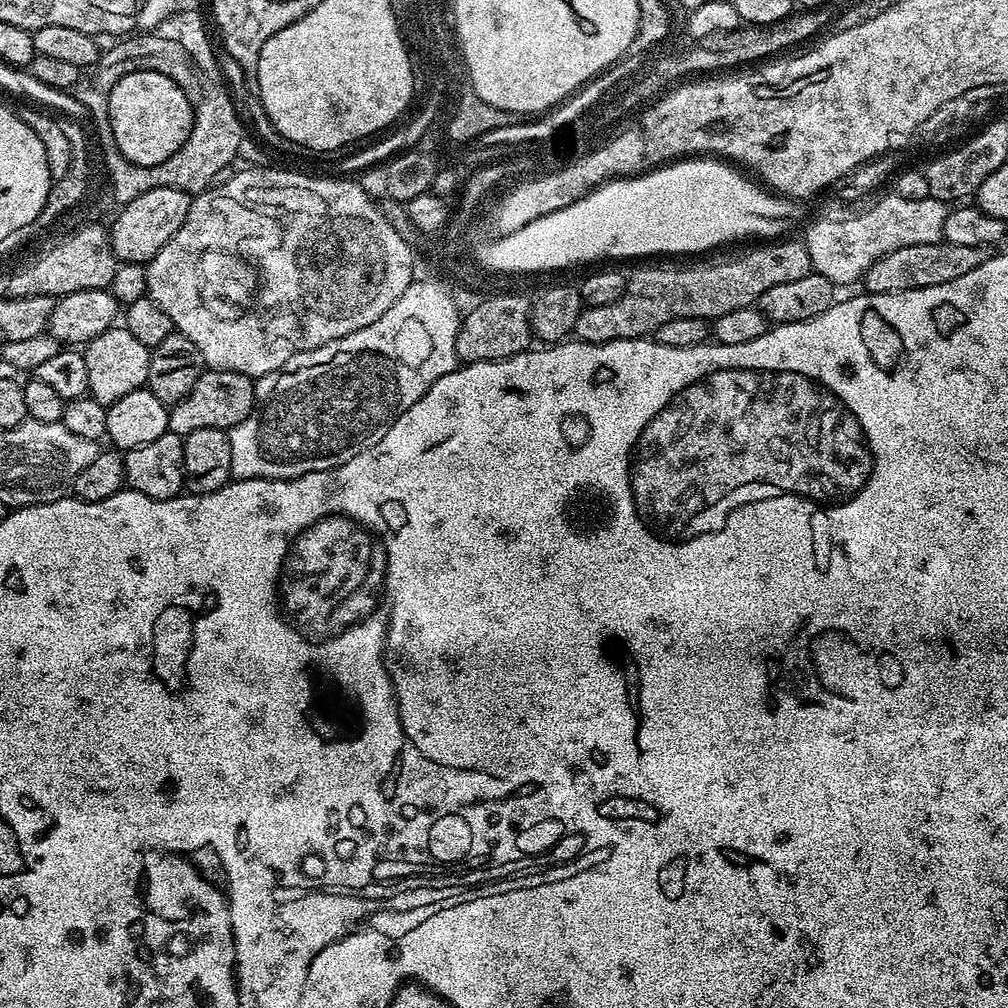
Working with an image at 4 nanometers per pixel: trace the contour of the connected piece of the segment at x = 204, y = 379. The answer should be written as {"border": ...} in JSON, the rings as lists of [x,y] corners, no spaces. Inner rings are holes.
{"border":[[[225,368],[204,370],[193,388],[168,410],[168,431],[186,437],[194,430],[222,428],[230,430],[251,414],[256,405],[256,386],[253,377]]]}

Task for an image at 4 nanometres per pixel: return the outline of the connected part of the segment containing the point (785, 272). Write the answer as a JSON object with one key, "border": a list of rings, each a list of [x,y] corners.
{"border":[[[803,239],[780,240],[777,244],[760,242],[757,248],[720,260],[717,264],[688,264],[685,268],[636,268],[627,277],[624,293],[618,302],[593,308],[581,307],[574,336],[585,344],[609,344],[615,340],[639,340],[651,337],[662,322],[674,318],[717,320],[730,310],[742,310],[755,305],[766,290],[782,282],[794,282],[812,273],[810,254]]]}

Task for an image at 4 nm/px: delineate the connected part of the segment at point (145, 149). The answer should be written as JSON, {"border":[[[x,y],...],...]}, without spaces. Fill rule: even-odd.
{"border":[[[133,70],[125,74],[109,92],[109,114],[106,117],[110,125],[118,150],[130,162],[138,166],[154,166],[158,162],[166,162],[170,154],[174,154],[186,142],[192,129],[194,119],[193,101],[188,101],[188,96],[171,80],[169,73],[158,73],[149,70]]]}

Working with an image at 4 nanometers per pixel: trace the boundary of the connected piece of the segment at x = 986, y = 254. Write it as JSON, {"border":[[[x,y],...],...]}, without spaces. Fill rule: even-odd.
{"border":[[[946,241],[918,242],[918,246],[902,246],[898,250],[890,250],[862,277],[865,289],[874,294],[898,294],[910,290],[922,290],[930,286],[942,286],[946,282],[954,282],[954,278],[962,278],[962,274],[970,274],[970,270],[978,270],[991,256],[992,248],[986,246],[954,246]]]}

